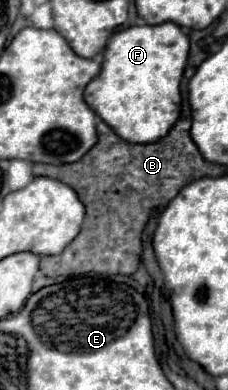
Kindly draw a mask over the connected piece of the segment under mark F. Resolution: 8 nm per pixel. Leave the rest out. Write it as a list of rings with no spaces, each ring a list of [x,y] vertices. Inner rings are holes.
[[[175,23],[117,31],[105,47],[101,73],[85,87],[85,103],[127,143],[155,143],[179,119],[179,83],[189,57],[189,37]]]

